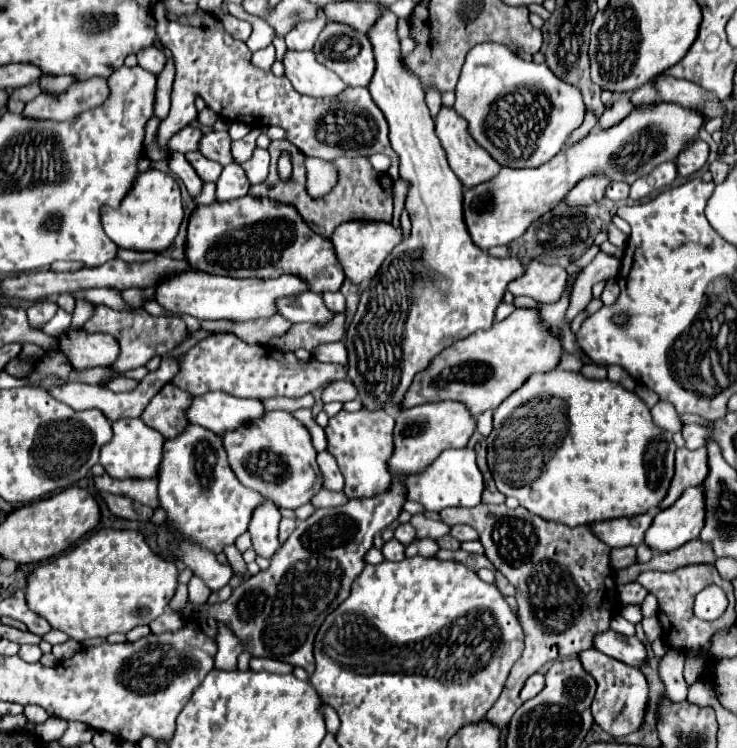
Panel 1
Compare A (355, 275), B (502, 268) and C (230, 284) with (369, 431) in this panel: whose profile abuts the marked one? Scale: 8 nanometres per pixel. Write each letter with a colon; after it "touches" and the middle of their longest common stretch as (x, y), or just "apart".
A: apart
B: touches (372, 410)
C: apart

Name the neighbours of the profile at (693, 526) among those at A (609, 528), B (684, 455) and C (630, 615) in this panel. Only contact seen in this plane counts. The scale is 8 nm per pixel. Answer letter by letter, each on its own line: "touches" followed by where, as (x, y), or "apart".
A: touches (648, 528)
B: touches (680, 496)
C: apart

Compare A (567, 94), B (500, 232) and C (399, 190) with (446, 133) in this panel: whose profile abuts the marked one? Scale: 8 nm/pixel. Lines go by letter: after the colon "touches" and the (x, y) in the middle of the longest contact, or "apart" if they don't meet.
A: touches (475, 139)
B: touches (485, 181)
C: apart

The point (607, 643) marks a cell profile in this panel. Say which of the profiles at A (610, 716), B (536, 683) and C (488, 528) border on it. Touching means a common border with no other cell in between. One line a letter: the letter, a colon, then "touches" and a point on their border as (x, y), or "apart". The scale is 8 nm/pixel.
A: touches (616, 659)
B: apart
C: touches (598, 632)

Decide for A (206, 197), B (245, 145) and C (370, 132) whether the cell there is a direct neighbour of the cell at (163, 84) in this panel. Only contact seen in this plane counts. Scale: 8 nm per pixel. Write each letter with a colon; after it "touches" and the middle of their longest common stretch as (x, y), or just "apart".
A: apart
B: apart
C: touches (172, 89)

